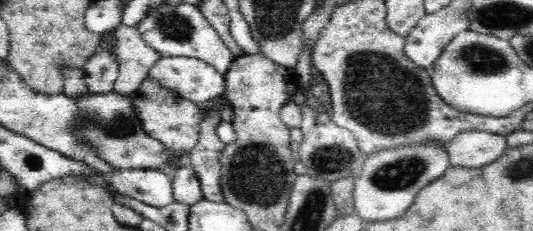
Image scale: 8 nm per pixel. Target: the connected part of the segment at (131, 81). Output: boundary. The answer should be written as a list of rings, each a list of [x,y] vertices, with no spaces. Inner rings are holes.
[[[123,25],[114,33],[118,47],[118,77],[113,91],[114,94],[129,97],[148,78],[150,69],[162,59],[162,54],[148,45],[144,33],[137,27]]]

